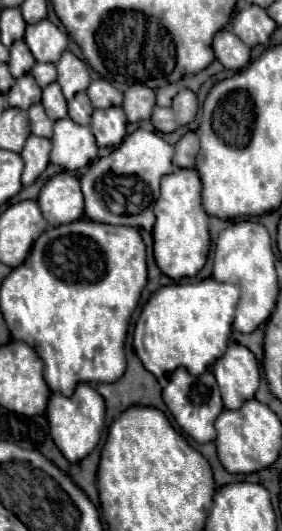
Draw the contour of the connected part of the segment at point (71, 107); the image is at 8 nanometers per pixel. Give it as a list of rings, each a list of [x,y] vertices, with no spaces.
[[[86,92],[76,94],[74,100],[68,102],[68,116],[70,116],[76,124],[90,124],[92,110],[94,110],[94,108],[92,108]]]

